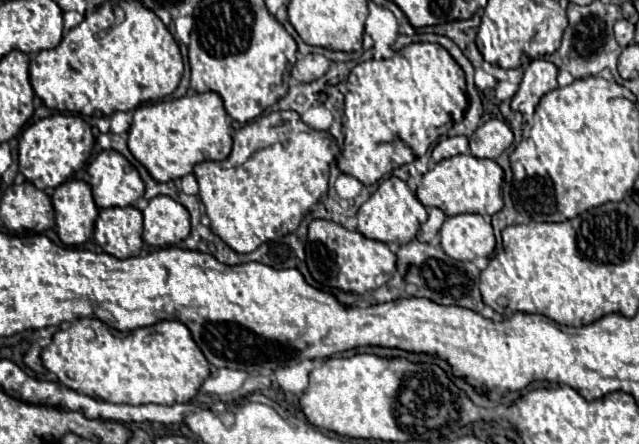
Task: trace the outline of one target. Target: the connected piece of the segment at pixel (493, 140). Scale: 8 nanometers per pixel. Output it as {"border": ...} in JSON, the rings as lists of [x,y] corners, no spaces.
{"border":[[[490,119],[484,125],[480,125],[470,137],[470,151],[474,157],[498,159],[498,155],[506,151],[512,145],[512,141],[514,141],[514,135],[508,123]]]}

